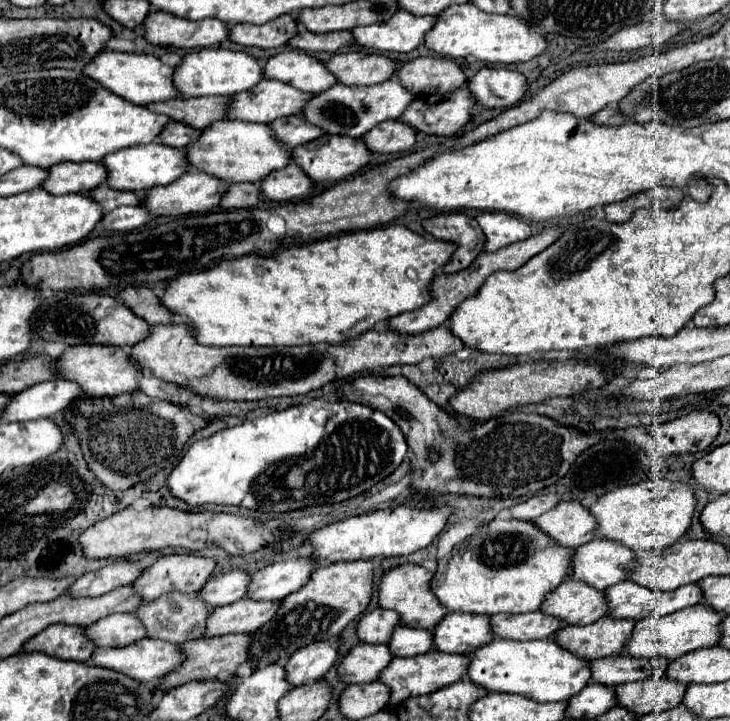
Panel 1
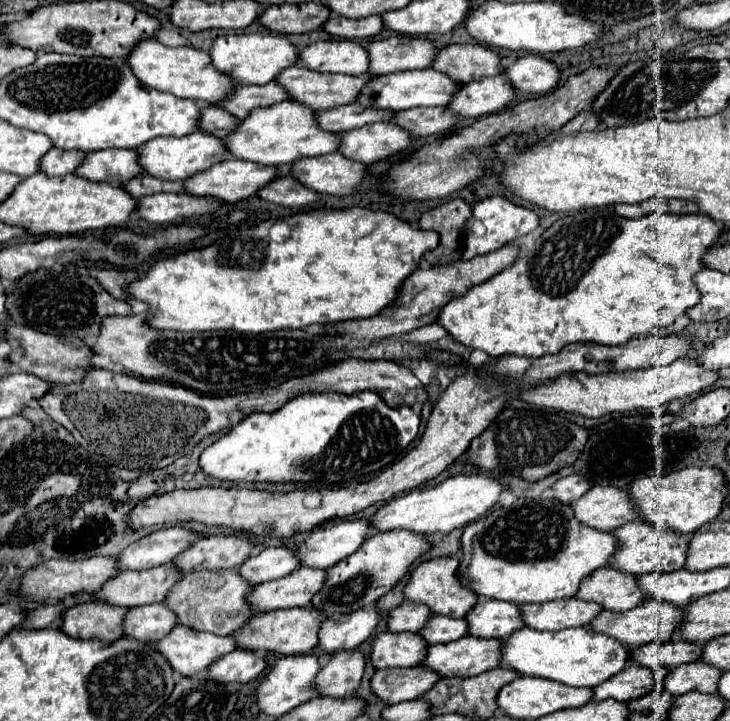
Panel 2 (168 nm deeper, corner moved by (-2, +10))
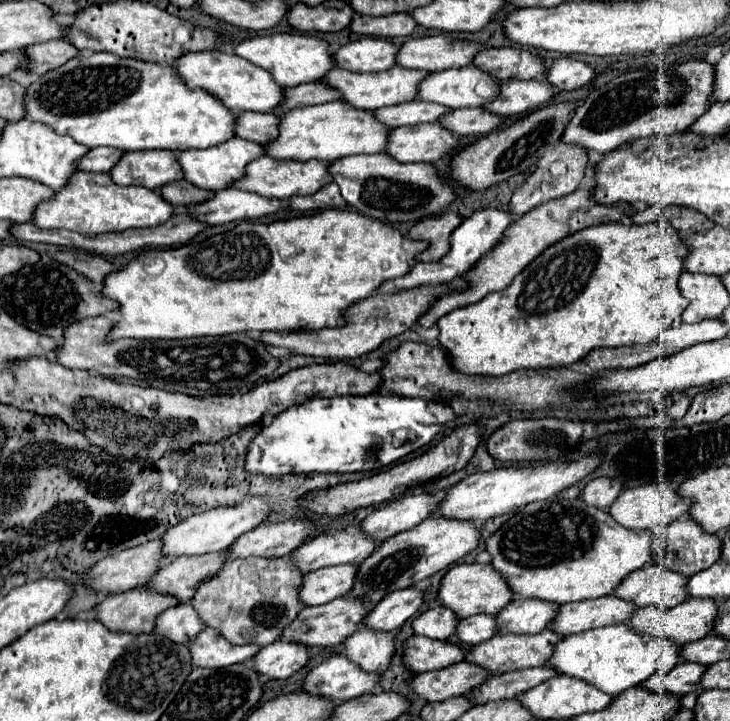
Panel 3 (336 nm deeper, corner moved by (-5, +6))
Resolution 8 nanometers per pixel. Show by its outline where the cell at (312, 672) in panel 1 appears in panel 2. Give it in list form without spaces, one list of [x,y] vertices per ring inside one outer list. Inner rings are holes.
[[[375,605],[345,613],[339,619],[327,619],[319,631],[319,649],[325,653],[337,653],[339,649],[357,649],[369,639],[381,621],[381,613]]]

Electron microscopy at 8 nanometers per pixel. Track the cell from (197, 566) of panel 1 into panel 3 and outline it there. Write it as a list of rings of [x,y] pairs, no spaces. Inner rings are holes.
[[[292,519],[284,523],[262,523],[250,533],[244,533],[242,537],[238,537],[238,541],[230,545],[230,549],[224,549],[224,553],[230,553],[226,561],[234,561],[238,557],[288,555],[304,543],[310,531],[312,531],[312,525],[304,519]]]

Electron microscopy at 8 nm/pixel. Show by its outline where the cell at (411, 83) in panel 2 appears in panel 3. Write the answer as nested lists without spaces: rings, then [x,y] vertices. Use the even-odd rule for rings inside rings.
[[[472,65],[430,73],[418,83],[418,99],[438,103],[450,109],[478,107],[486,101],[492,101],[496,95],[498,95],[498,81]],[[478,83],[480,95],[476,93]]]

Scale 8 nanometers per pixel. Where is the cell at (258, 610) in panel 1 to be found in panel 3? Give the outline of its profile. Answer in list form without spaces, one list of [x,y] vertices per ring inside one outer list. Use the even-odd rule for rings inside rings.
[[[350,563],[322,567],[314,573],[306,573],[302,587],[298,591],[298,599],[304,605],[324,605],[348,593],[354,585],[354,577],[356,567]]]

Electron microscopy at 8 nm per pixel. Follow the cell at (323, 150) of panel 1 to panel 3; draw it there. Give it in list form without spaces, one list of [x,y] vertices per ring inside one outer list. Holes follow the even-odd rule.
[[[420,123],[392,129],[384,153],[394,155],[400,163],[432,163],[456,147],[456,135],[440,123]]]

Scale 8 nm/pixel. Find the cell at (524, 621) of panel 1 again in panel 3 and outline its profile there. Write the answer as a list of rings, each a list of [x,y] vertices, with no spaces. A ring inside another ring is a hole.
[[[610,595],[578,603],[564,603],[562,609],[558,609],[558,617],[552,621],[552,631],[566,637],[596,627],[624,623],[634,609],[636,605]]]

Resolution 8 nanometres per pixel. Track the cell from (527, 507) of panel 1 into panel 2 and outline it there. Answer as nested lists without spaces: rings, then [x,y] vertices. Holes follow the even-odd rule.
[[[569,475],[569,477],[563,477],[559,479],[553,489],[555,489],[555,497],[563,503],[573,503],[577,501],[579,497],[583,497],[589,489],[593,487],[593,483],[587,479],[587,477],[581,477],[581,475]]]

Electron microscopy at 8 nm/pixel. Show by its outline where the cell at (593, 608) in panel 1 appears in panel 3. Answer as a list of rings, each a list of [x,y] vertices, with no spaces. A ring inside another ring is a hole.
[[[646,565],[626,575],[612,595],[630,601],[638,607],[676,607],[688,597],[684,585],[686,577],[678,577],[678,573],[664,567]]]

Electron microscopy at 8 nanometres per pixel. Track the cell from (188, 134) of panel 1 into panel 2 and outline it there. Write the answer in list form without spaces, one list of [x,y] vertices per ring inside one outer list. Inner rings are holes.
[[[205,107],[203,109],[203,117],[201,117],[201,129],[209,131],[211,135],[217,135],[221,139],[227,137],[227,133],[235,131],[239,127],[239,119],[235,119],[235,115],[227,113],[225,109],[219,107]]]

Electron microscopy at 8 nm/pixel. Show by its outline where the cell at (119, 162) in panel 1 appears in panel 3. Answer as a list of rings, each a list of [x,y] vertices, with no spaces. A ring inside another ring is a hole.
[[[232,137],[230,141],[224,141],[222,145],[214,145],[210,149],[186,149],[182,153],[176,153],[176,157],[178,157],[178,165],[180,165],[186,181],[190,181],[192,185],[198,185],[200,189],[220,191],[244,175],[242,171],[244,171],[246,163],[262,157],[262,145],[244,141],[240,137]]]

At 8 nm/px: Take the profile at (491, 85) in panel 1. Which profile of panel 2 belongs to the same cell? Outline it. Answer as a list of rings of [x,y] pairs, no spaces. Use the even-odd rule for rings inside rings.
[[[525,55],[509,65],[505,75],[513,87],[523,93],[549,93],[557,87],[561,71],[553,61],[541,55]]]

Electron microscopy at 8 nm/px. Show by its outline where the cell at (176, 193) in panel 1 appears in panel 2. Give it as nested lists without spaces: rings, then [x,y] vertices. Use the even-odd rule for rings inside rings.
[[[229,159],[213,165],[203,173],[193,175],[191,179],[185,181],[185,185],[187,185],[187,193],[191,195],[209,195],[209,197],[219,197],[225,203],[237,203],[237,201],[249,199],[251,195],[255,195],[259,189],[263,189],[267,183],[271,183],[277,177],[279,177],[279,167],[275,165],[259,165],[245,159]]]

